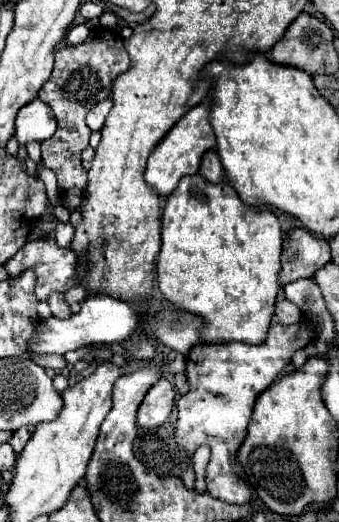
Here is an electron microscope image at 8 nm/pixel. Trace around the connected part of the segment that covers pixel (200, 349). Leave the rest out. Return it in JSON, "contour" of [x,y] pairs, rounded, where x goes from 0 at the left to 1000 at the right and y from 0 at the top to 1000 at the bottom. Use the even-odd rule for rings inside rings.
{"contour":[[[912,617],[870,621],[858,628],[811,621],[788,636],[776,659],[581,659],[552,678],[552,732],[558,751],[522,766],[522,816],[516,843],[563,874],[581,854],[622,858],[622,881],[611,889],[611,943],[628,954],[646,954],[676,966],[735,966],[743,941],[729,925],[699,910],[699,862],[729,835],[729,812],[740,785],[764,751],[805,736],[817,716],[841,705],[858,686],[858,674],[894,667],[929,651],[923,625]]]}

